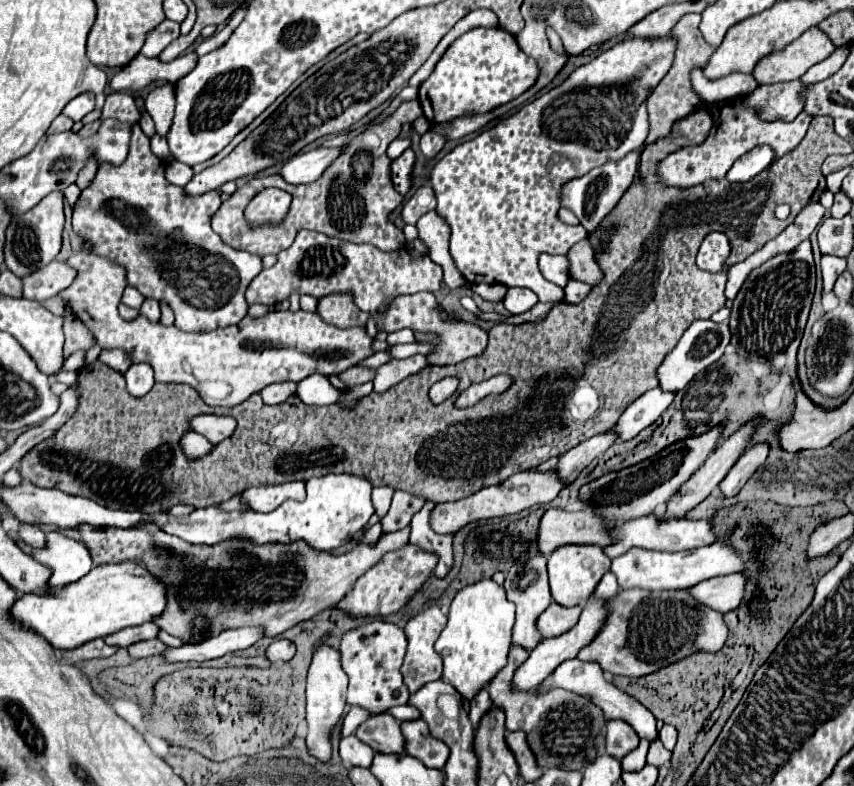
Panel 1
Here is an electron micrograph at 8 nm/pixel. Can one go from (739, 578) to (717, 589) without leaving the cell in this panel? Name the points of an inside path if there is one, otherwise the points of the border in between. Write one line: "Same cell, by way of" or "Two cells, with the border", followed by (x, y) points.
Same cell, by way of (728, 588)

